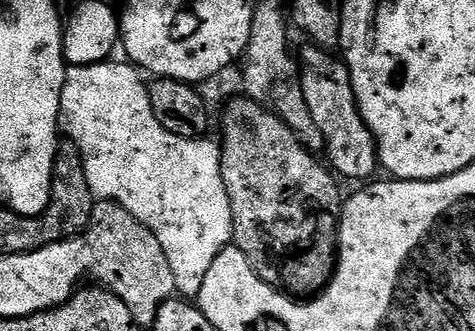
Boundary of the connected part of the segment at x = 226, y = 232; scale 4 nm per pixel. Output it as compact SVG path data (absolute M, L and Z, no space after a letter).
M105 62L68 68L68 73L62 86L62 94L60 95L60 119L63 131L65 128L68 131L65 132L67 139L78 146L80 157L86 170L86 182L90 186L93 197L96 200L113 200L115 204L120 204L126 210L130 210L130 214L134 214L134 218L138 218L138 222L142 222L142 226L146 226L152 231L154 238L158 238L158 246L162 246L162 250L170 262L170 270L174 270L174 282L176 283L177 293L184 298L199 297L202 290L202 281L206 278L206 270L210 270L210 265L214 263L214 258L218 258L218 254L222 254L222 250L232 244L232 215L230 214L230 198L226 194L226 186L222 182L221 145L217 141L215 144L212 140L200 140L204 138L179 136L177 132L172 132L169 128L165 128L164 123L156 117L154 110L150 106L148 84L146 80L143 80L145 77L131 63L112 63Z

